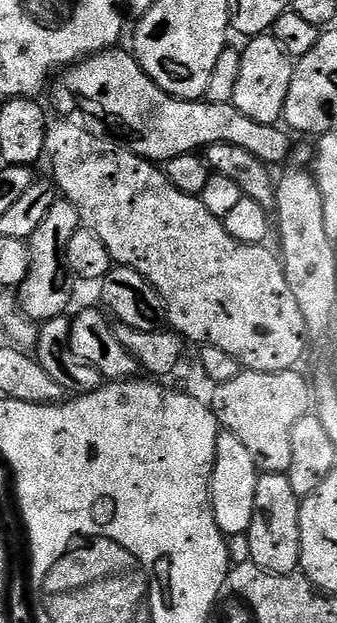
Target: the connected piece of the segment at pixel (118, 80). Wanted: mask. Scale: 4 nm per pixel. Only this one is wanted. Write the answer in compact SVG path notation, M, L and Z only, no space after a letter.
M120 51L99 52L97 56L87 57L71 65L67 71L55 77L50 93L52 92L53 98L56 99L56 108L60 114L72 118L77 115L75 112L81 112L85 116L83 119L97 133L115 138L135 156L141 156L143 160L153 162L167 162L182 154L196 154L215 144L242 146L242 150L250 150L254 158L258 158L263 164L269 166L277 166L276 164L280 163L283 165L291 157L294 140L291 140L293 137L283 127L254 122L254 118L246 118L246 114L242 114L242 110L238 110L233 103L209 104L203 99L179 100L178 97L158 87L146 75L131 51Z

